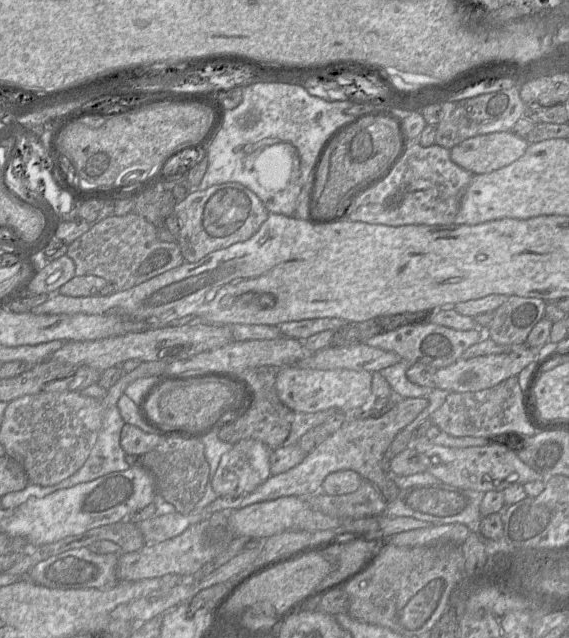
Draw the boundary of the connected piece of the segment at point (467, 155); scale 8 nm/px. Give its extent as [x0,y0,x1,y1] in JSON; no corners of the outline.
[450,131,529,174]

